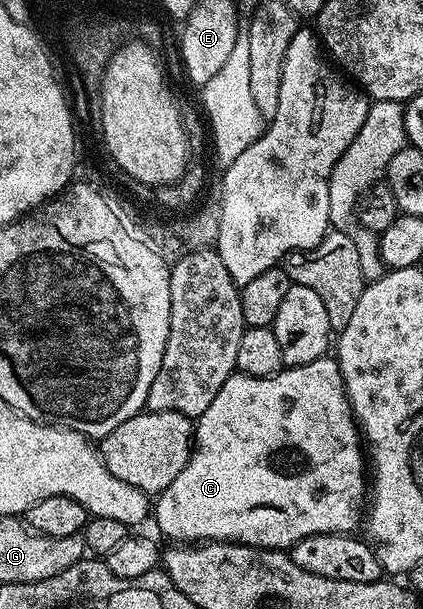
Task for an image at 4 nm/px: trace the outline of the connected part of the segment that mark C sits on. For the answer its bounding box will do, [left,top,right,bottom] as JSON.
[153,356,369,550]

